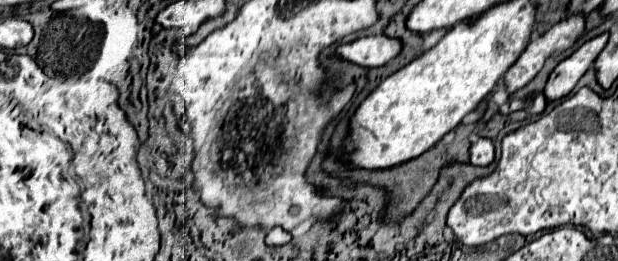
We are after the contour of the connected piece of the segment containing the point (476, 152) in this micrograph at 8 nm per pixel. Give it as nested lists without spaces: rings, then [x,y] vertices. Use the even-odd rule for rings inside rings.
[[[478,137],[476,143],[470,145],[470,163],[472,165],[488,165],[494,159],[494,145],[488,137]]]

